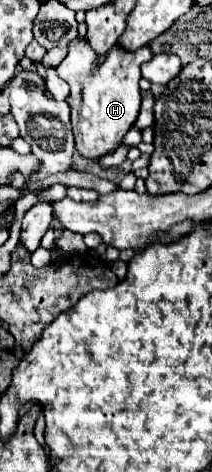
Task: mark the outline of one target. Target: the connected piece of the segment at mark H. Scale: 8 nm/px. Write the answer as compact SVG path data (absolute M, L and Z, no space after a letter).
M72 40L70 52L56 68L58 76L70 86L68 104L72 108L72 132L76 140L76 152L88 160L100 160L102 156L114 152L130 126L136 122L140 112L140 66L152 58L148 46L126 52L114 46L108 52L104 64L96 64L96 54L86 40Z

